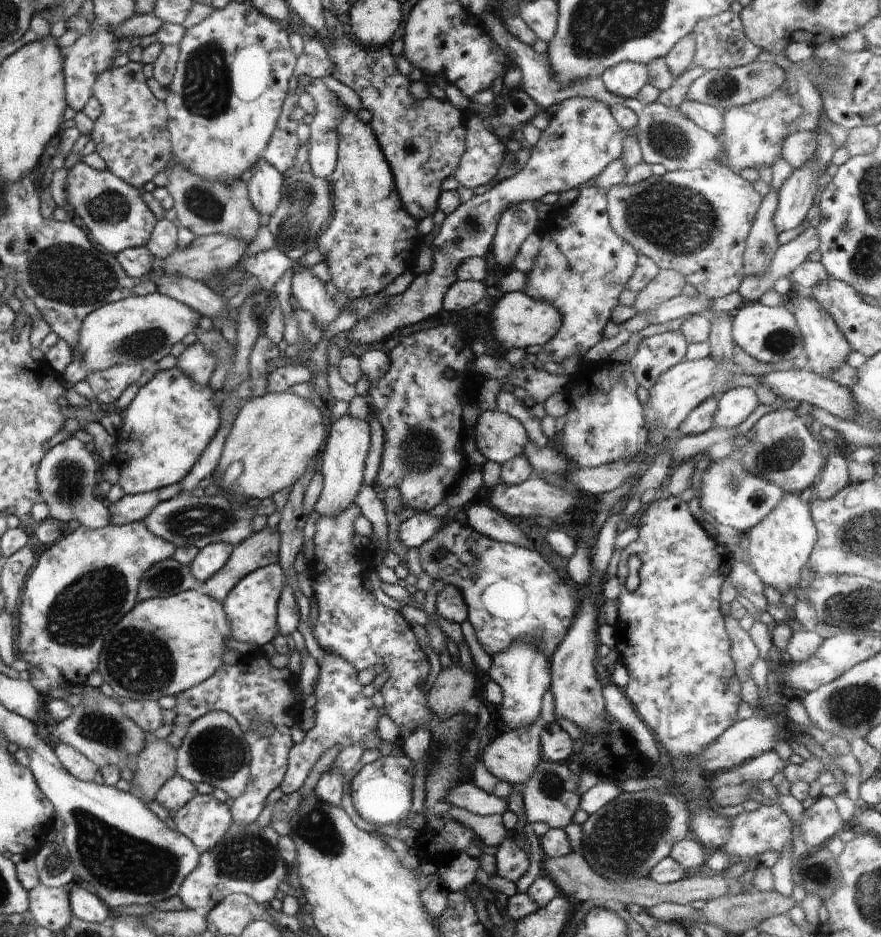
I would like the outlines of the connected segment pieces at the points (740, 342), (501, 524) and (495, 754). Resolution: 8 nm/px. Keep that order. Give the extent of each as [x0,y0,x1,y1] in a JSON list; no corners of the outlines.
[[732,303,803,364],[466,504,535,548],[482,690,555,788]]

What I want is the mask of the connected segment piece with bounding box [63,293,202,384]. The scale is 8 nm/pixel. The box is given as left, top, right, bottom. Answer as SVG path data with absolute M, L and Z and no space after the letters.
M151 293L131 295L90 312L82 322L76 354L63 375L70 384L85 381L90 372L101 372L117 365L140 364L150 369L170 355L171 348L199 326L202 314L168 296Z

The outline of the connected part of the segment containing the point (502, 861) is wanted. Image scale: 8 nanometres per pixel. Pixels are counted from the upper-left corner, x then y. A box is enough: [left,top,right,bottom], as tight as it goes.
[496,836,530,883]

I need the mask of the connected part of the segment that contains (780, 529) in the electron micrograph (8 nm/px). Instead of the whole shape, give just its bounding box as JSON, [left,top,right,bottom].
[744,494,818,594]

